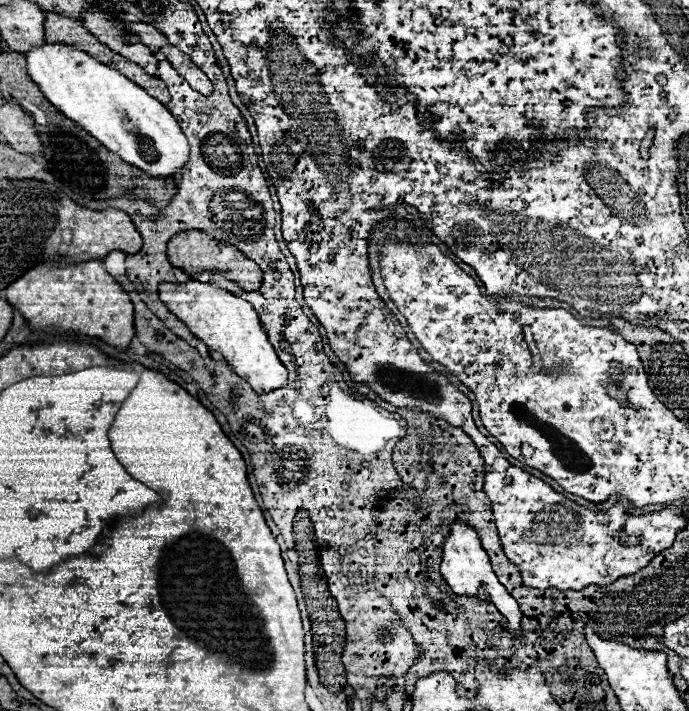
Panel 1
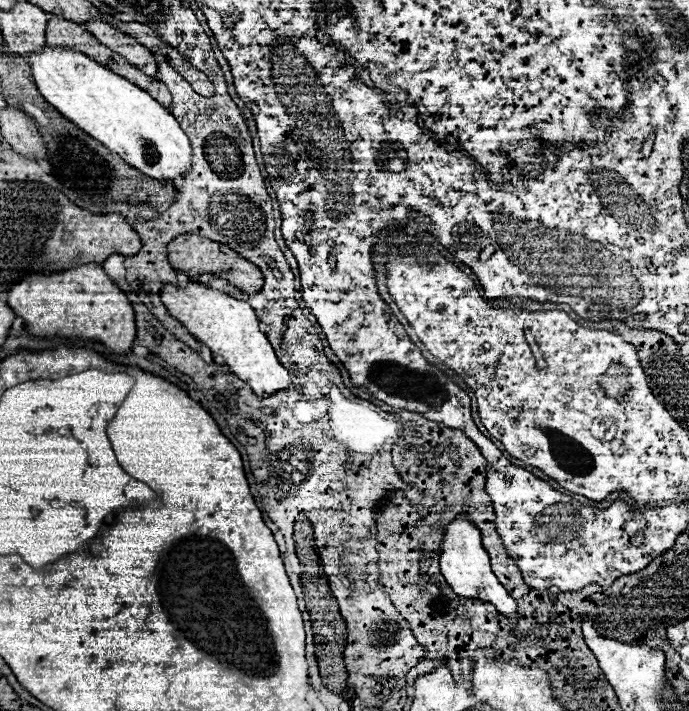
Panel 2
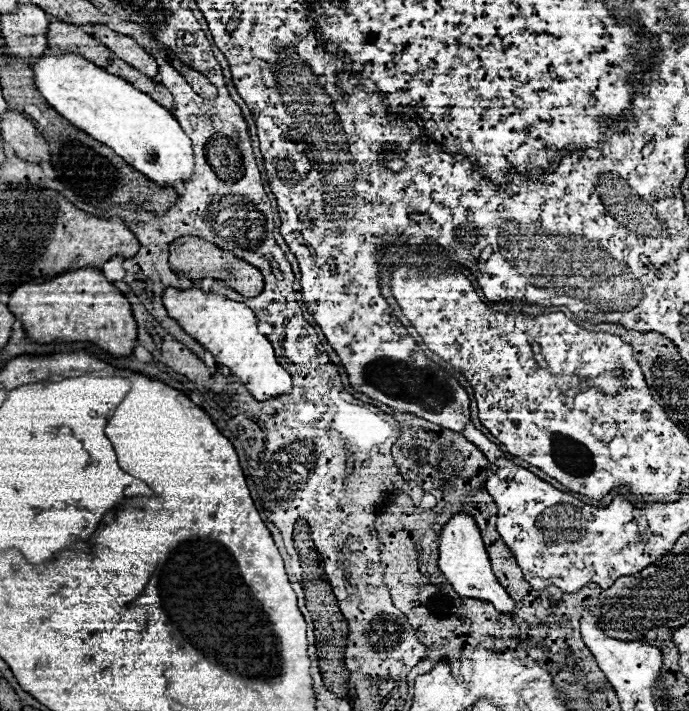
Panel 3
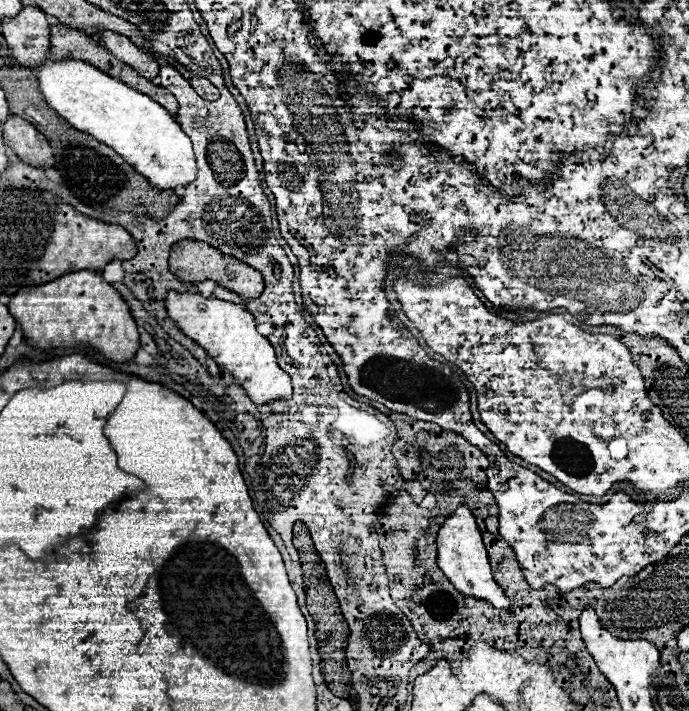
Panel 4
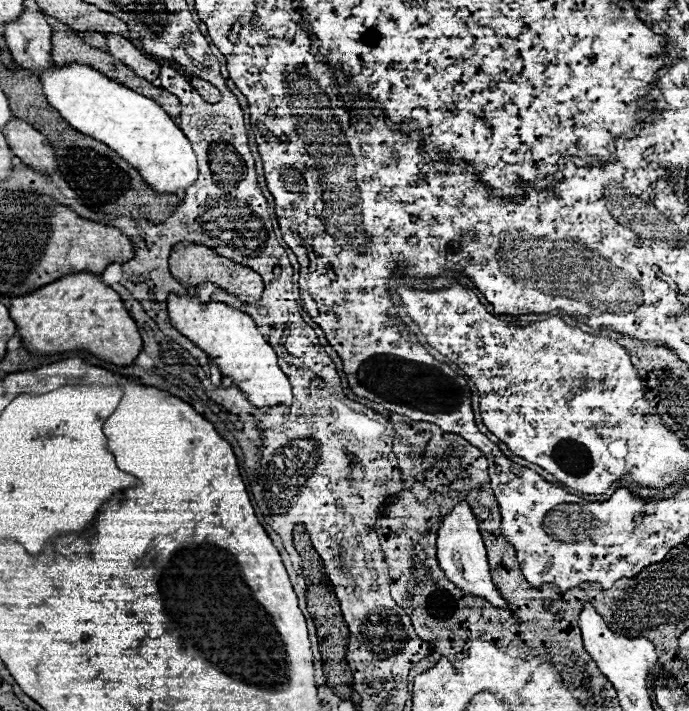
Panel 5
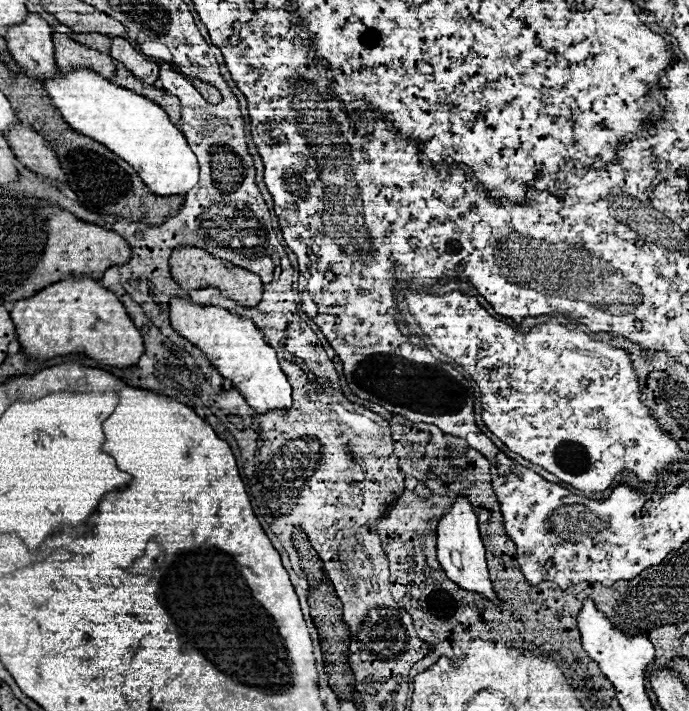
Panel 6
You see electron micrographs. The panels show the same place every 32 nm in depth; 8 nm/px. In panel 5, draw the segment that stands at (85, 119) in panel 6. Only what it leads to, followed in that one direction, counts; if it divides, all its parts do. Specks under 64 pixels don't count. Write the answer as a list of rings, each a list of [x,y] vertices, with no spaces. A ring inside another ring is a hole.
[[[52,64],[40,74],[46,100],[78,132],[104,142],[120,154],[156,192],[178,192],[192,186],[198,178],[196,156],[184,132],[176,122],[148,96],[142,96],[124,84],[96,72],[86,64]]]

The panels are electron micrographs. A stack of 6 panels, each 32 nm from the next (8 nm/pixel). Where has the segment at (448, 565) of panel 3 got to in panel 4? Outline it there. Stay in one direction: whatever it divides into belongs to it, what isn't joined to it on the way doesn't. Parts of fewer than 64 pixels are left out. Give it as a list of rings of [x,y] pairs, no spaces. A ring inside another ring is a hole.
[[[460,506],[440,528],[438,532],[438,566],[444,572],[444,576],[456,586],[456,590],[464,596],[488,600],[494,608],[500,610],[510,610],[512,602],[506,598],[504,590],[496,584],[490,564],[488,564],[488,554],[482,544],[480,530],[476,526],[474,516],[466,506]]]

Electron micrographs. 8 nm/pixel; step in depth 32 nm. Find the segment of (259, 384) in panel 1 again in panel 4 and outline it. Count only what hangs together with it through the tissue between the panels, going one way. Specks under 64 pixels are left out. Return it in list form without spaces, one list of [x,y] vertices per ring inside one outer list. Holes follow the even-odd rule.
[[[174,290],[166,294],[164,302],[168,316],[176,322],[176,326],[196,344],[200,344],[222,370],[230,372],[256,404],[266,404],[292,396],[290,376],[278,366],[272,346],[264,344],[264,336],[256,330],[254,316],[242,304],[226,302],[212,296],[204,298],[200,292],[180,294]]]

